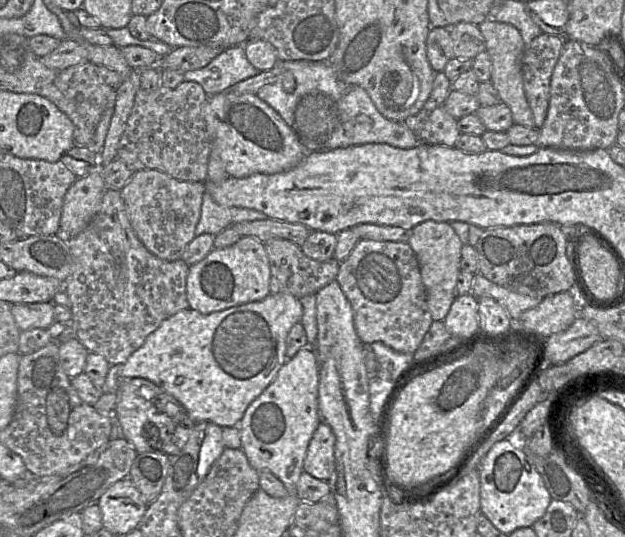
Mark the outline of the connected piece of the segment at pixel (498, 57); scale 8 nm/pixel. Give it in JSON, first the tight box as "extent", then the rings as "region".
{"extent":[477,18,534,128],"region":[[[487,18],[477,25],[484,36],[486,51],[492,61],[491,82],[503,103],[511,110],[514,124],[527,128],[534,128],[534,117],[526,99],[523,77],[522,77],[522,56],[525,50],[525,43],[519,30],[512,24],[498,22],[492,18]]]}

